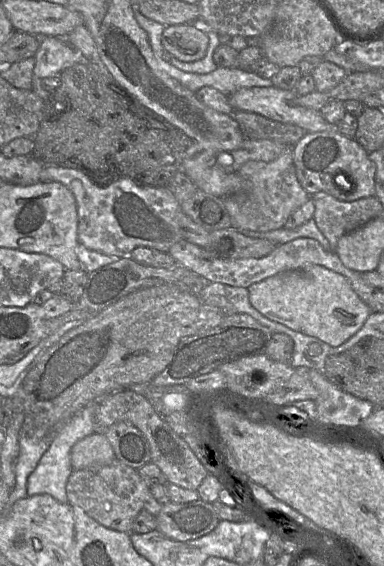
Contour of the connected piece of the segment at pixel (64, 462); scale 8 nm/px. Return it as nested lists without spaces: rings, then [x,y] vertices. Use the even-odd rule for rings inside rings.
[[[93,401],[73,416],[57,433],[51,433],[52,441],[47,451],[42,456],[36,469],[28,478],[28,496],[49,494],[61,503],[69,503],[66,491],[67,481],[73,468],[71,465],[71,449],[75,443],[84,437],[93,434],[95,413],[100,401]]]

